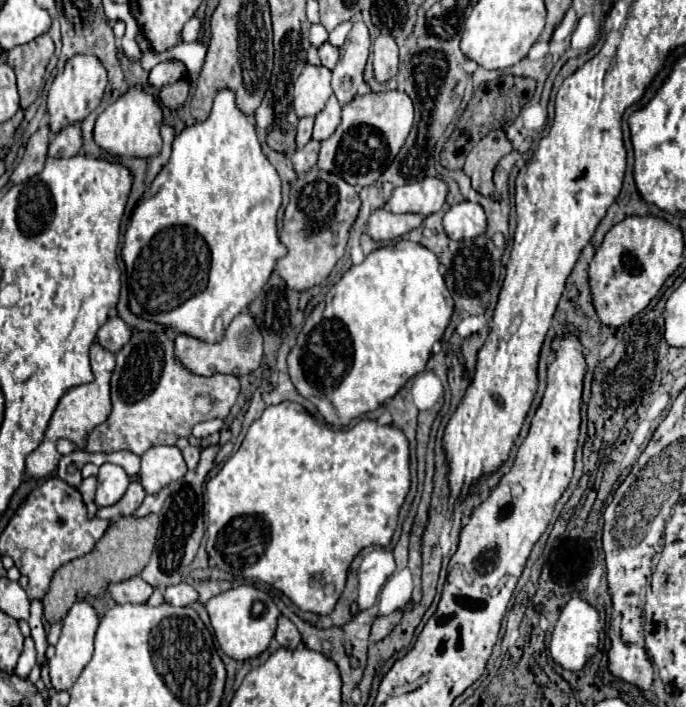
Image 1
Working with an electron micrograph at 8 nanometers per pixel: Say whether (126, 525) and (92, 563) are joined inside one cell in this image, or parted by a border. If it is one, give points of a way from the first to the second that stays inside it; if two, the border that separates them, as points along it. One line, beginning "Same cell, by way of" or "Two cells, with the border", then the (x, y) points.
Same cell, by way of (118, 555)

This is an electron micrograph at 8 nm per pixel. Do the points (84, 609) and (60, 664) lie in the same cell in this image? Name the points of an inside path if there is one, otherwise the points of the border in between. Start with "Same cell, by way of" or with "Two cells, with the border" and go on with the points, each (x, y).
Same cell, by way of (73, 648)

